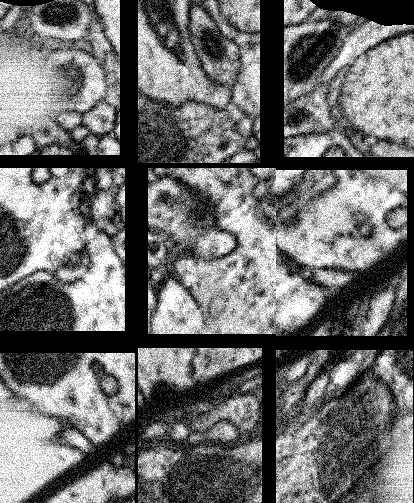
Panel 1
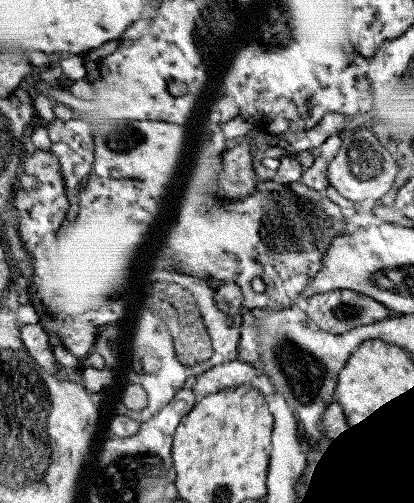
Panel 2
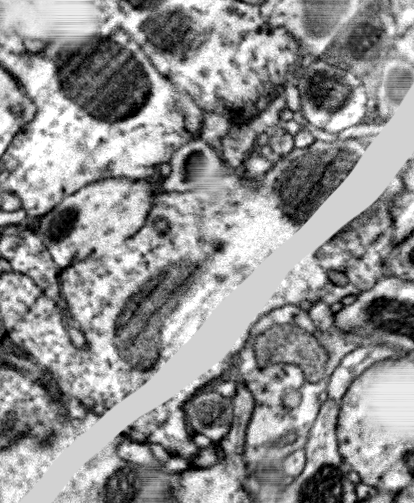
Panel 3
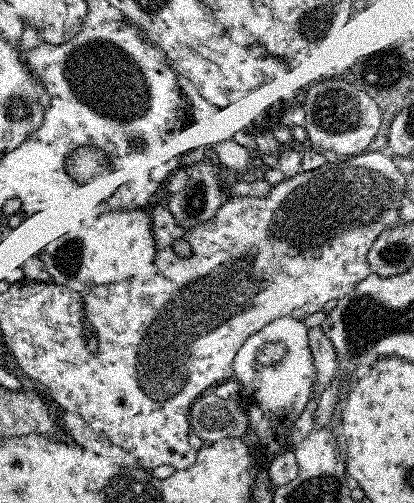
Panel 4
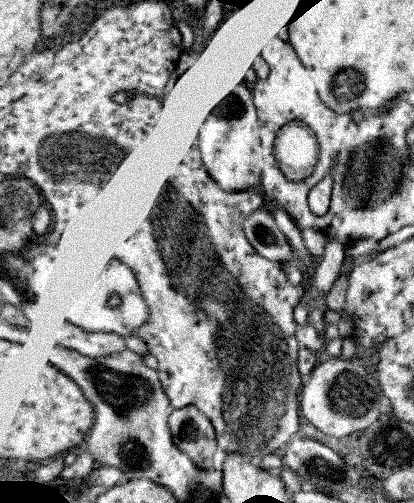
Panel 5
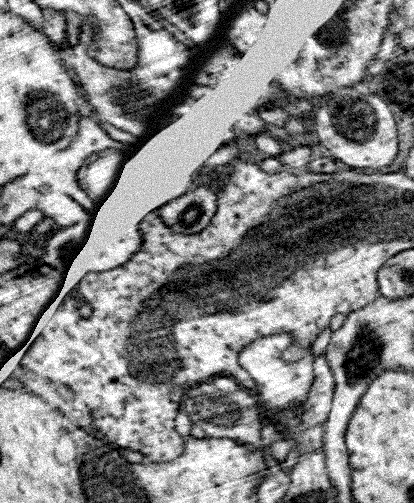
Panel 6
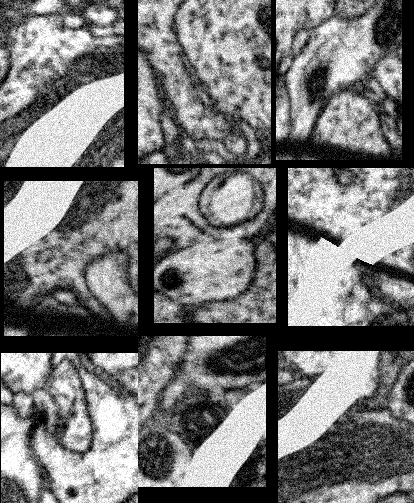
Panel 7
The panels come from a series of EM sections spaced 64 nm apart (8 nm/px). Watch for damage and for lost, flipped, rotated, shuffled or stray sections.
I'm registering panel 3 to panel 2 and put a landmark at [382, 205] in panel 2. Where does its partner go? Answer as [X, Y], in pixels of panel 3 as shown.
[374, 115]

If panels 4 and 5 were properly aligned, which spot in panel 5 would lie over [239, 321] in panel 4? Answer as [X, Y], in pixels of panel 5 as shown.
[156, 269]

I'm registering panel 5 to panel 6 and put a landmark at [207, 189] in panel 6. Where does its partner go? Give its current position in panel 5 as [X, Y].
[282, 247]

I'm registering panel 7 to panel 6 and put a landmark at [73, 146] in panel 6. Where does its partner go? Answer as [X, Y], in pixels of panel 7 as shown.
[201, 173]

